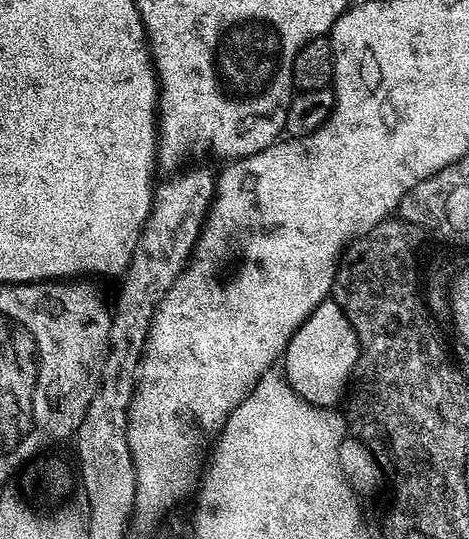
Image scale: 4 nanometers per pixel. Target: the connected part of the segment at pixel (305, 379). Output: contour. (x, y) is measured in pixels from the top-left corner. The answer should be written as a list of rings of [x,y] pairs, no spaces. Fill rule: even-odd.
[[[333,298],[323,300],[311,316],[303,322],[301,327],[294,332],[289,347],[284,353],[284,365],[286,364],[285,383],[293,388],[294,393],[307,400],[309,404],[320,404],[323,406],[337,405],[337,400],[343,399],[348,385],[354,374],[354,367],[358,361],[358,339],[348,322],[348,318],[340,310],[340,306]]]

